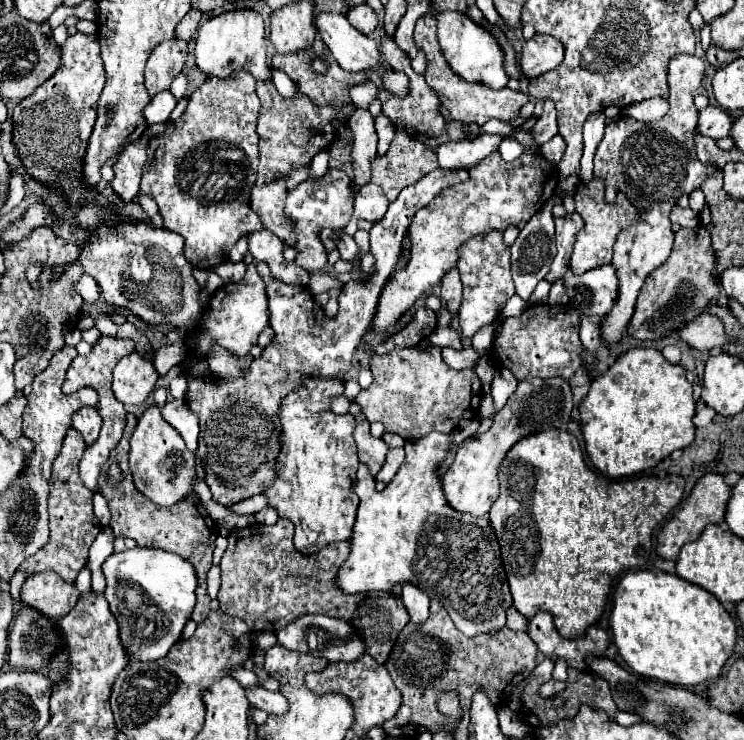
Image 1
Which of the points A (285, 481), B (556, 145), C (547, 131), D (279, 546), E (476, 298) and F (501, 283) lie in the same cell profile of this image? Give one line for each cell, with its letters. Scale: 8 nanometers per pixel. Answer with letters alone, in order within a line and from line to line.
A
B
C
D
E F

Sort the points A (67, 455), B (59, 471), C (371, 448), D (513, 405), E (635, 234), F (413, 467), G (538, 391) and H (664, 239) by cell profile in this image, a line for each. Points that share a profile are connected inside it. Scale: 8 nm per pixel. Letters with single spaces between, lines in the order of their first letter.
A B
C
D G
E H
F

